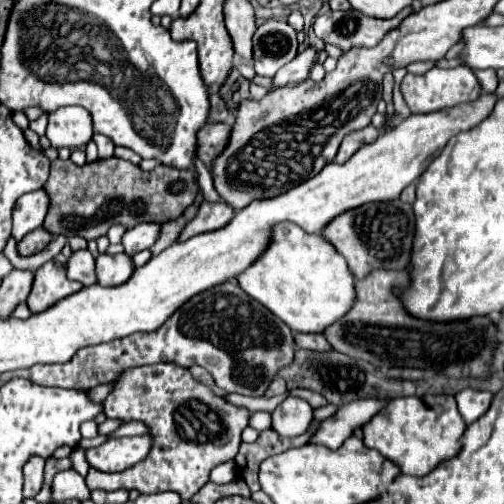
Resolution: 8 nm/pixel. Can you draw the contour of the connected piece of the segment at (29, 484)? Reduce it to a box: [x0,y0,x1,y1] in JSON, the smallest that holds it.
[24,457,44,499]

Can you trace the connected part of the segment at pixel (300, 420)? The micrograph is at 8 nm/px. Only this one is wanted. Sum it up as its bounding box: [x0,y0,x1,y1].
[272,397,314,437]

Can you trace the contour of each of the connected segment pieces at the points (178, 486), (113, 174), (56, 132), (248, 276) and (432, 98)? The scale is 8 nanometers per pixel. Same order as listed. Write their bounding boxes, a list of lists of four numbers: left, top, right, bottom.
[[86,363,250,501],[44,157,196,241],[46,107,92,147],[236,223,356,333],[400,67,482,113]]

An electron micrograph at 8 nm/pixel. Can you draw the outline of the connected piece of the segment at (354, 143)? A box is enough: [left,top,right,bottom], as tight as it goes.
[334,125,380,163]

